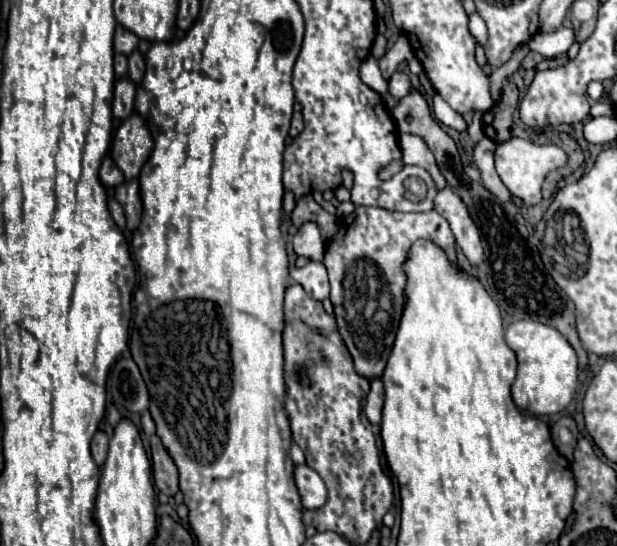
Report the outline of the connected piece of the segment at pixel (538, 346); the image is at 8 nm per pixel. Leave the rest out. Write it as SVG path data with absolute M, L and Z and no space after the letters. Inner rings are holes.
M513 321L505 333L507 345L517 353L519 369L513 383L513 401L519 409L529 409L535 415L551 415L563 411L577 389L577 355L567 339L553 327L537 321Z

